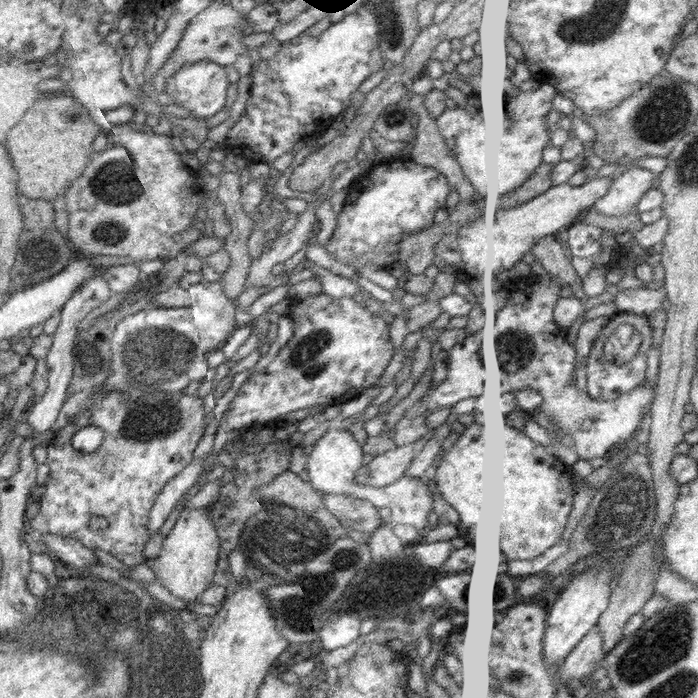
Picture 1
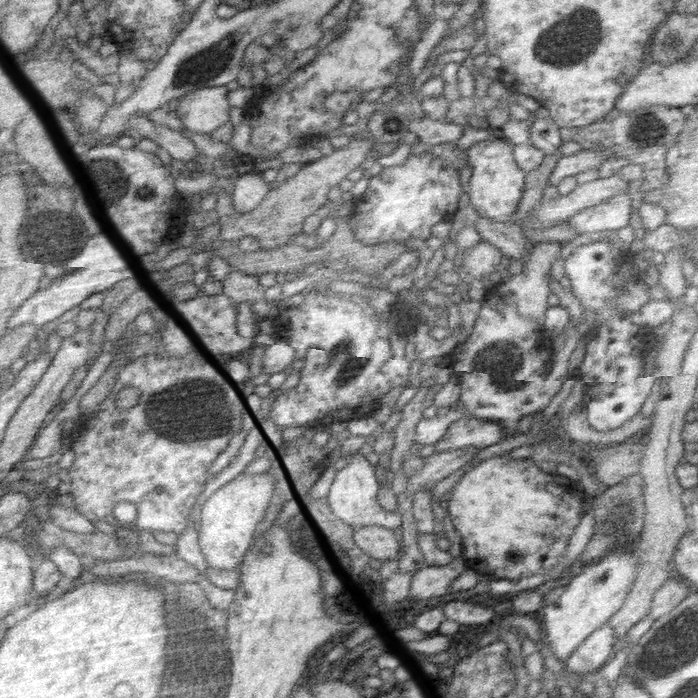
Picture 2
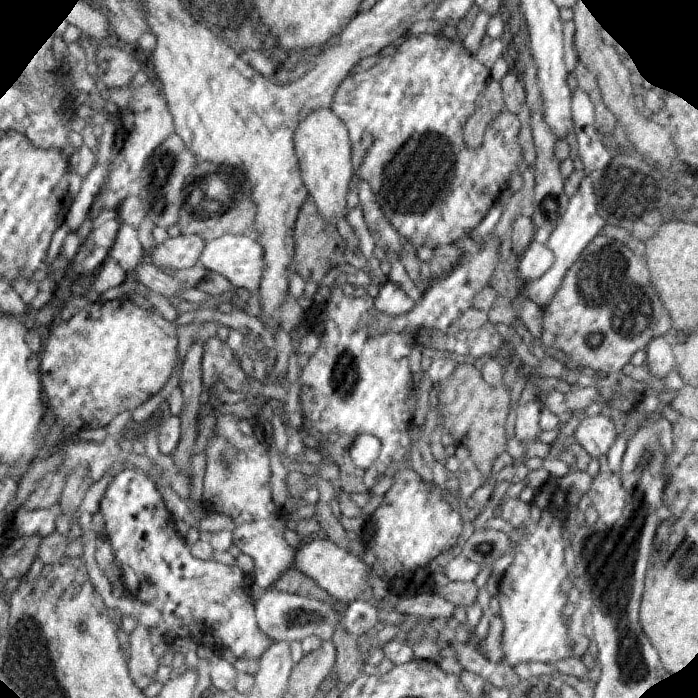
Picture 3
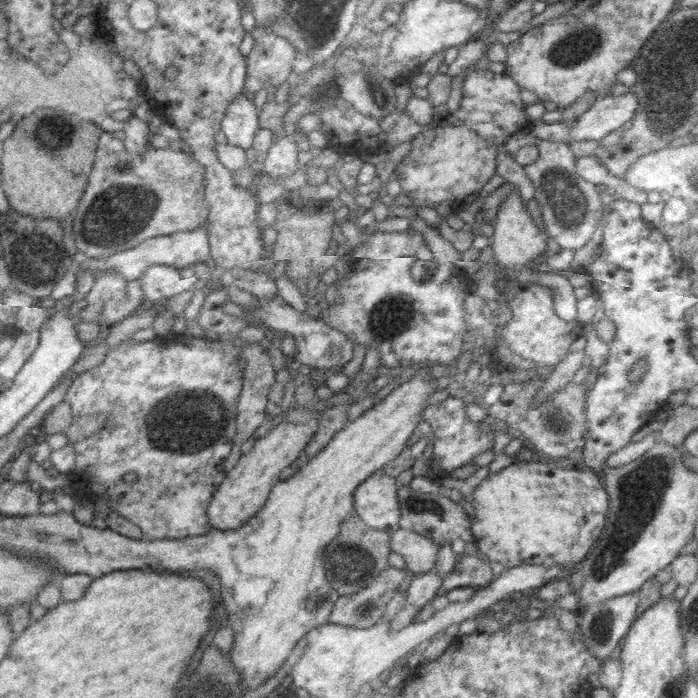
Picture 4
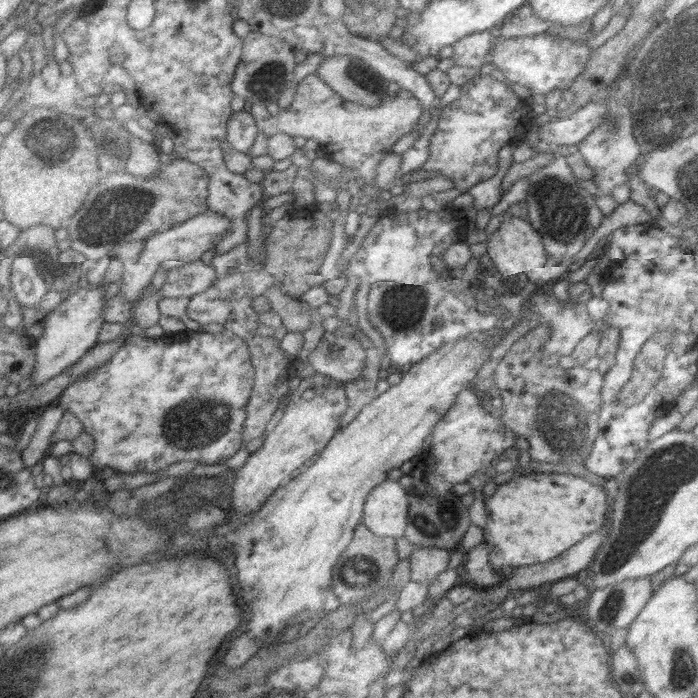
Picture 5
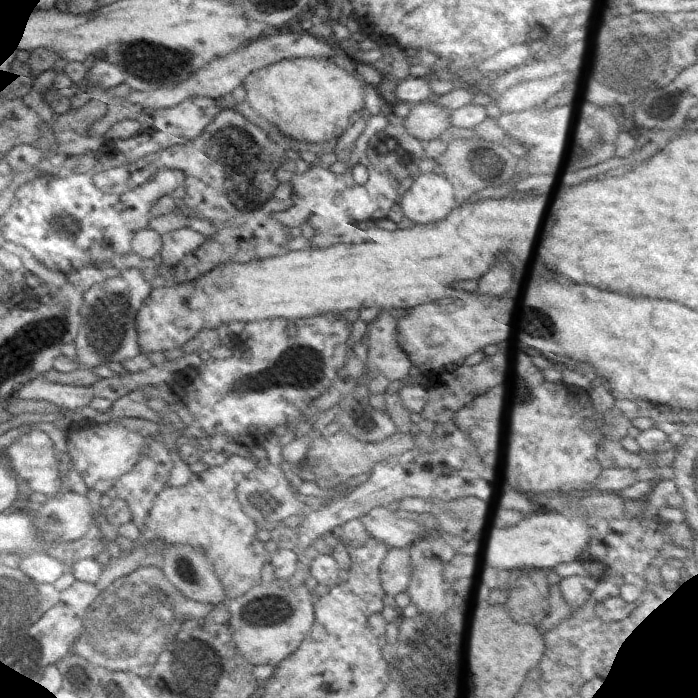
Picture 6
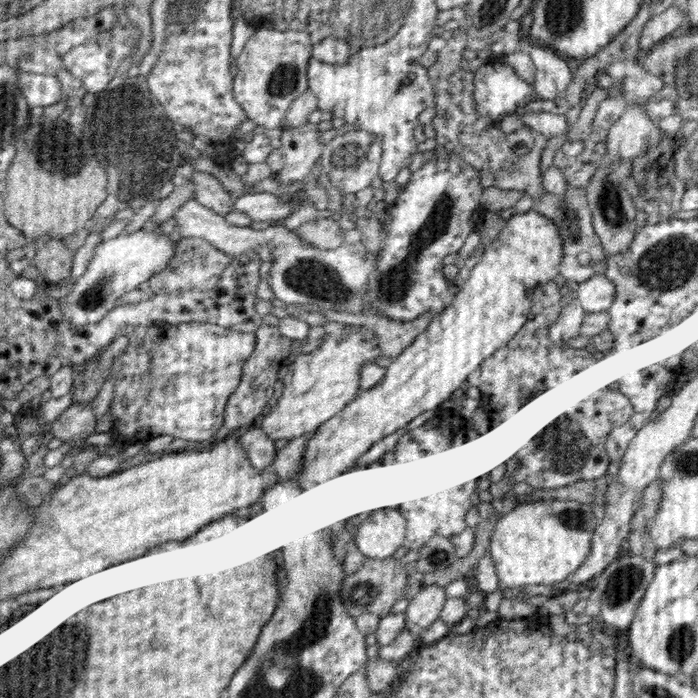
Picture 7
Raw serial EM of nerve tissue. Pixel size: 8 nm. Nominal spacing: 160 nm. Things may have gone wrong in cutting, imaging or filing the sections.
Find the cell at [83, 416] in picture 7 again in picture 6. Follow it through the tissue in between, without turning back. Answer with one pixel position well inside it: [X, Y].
[612, 454]

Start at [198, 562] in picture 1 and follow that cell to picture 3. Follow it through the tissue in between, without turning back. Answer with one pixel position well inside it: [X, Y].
[323, 149]

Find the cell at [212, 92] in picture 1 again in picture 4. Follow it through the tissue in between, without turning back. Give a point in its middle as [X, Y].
[240, 122]

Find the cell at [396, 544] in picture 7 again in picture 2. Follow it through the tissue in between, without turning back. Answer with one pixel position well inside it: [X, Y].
[353, 495]

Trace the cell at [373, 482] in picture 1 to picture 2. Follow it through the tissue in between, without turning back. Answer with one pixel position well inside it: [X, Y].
[438, 466]

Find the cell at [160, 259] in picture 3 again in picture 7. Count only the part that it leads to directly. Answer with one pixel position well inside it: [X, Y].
[424, 610]

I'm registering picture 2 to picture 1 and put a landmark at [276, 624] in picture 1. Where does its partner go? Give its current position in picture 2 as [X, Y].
[309, 607]

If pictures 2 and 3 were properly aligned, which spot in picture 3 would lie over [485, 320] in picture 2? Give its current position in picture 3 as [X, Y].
[267, 481]

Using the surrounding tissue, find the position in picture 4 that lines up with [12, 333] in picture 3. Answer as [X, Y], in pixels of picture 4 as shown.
[578, 604]

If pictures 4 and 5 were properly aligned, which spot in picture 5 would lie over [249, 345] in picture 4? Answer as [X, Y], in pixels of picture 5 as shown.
[253, 345]

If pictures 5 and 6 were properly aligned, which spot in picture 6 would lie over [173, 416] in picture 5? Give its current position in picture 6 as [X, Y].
[527, 408]

